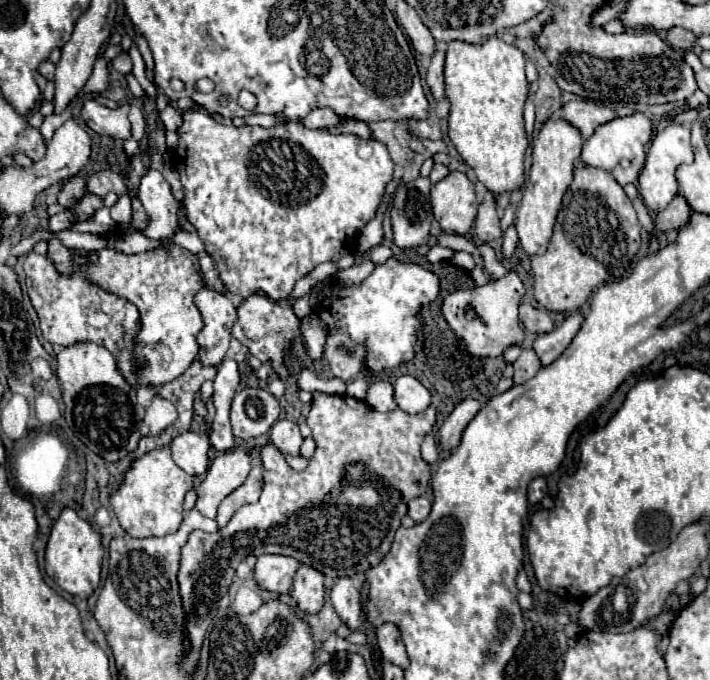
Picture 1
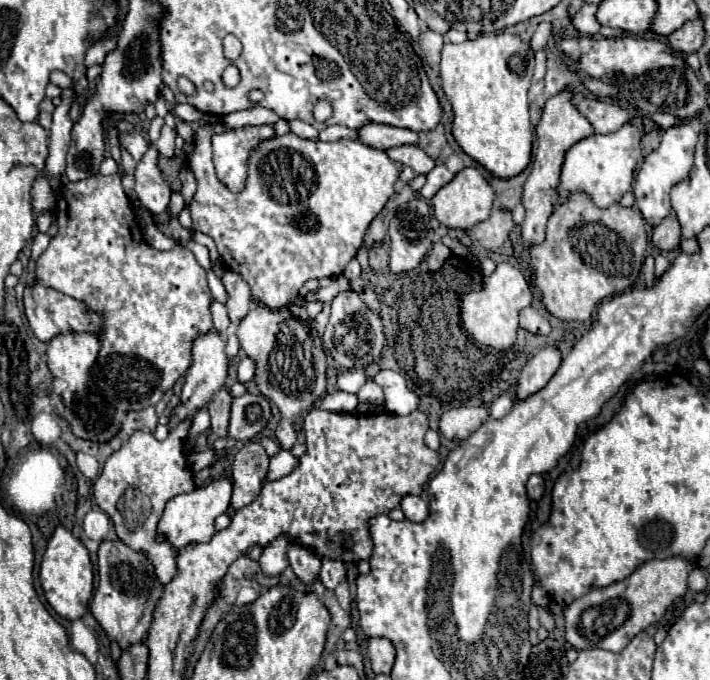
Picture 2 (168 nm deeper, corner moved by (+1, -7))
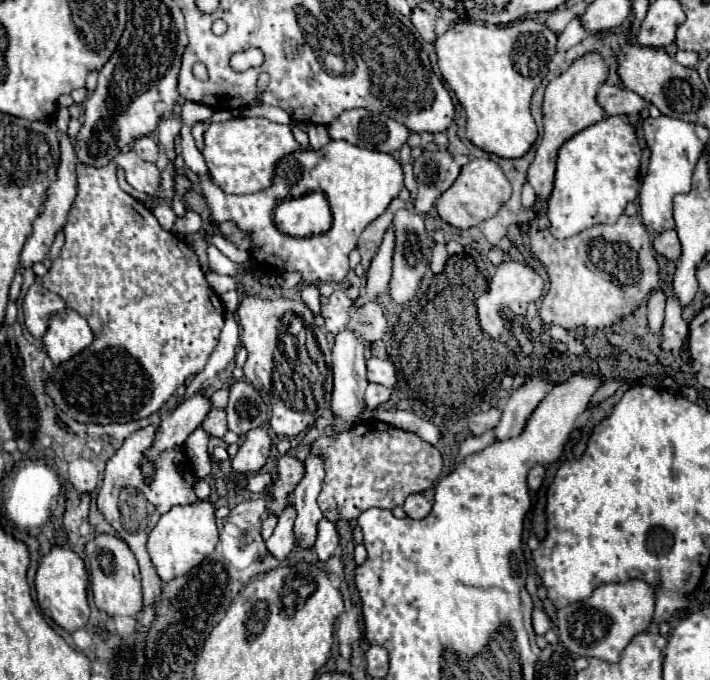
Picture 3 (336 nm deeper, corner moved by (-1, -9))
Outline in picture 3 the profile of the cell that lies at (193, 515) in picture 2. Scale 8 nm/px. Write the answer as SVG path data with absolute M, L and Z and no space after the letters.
M206 499L206 501L196 501L194 505L184 505L184 507L176 505L166 515L160 517L158 525L148 535L148 553L162 581L168 583L174 577L184 575L194 565L198 565L208 553L214 551L218 541L214 511L216 511L216 505L210 499Z

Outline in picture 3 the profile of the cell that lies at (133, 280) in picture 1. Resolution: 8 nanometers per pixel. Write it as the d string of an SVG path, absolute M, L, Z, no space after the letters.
M78 163L76 173L78 173L78 195L76 195L76 199L74 199L74 203L70 207L68 221L66 221L66 225L62 229L64 235L66 235L66 241L64 241L64 247L62 247L60 255L52 261L50 271L42 277L42 283L52 293L58 293L66 301L66 305L70 309L74 309L80 317L84 317L88 321L90 329L94 331L94 343L90 347L86 347L82 353L78 353L76 357L72 357L70 361L58 365L56 375L52 379L48 379L46 389L48 389L50 397L54 399L56 407L62 409L66 415L74 417L80 423L108 425L108 423L124 423L126 419L142 419L142 417L148 417L150 413L158 411L176 393L178 385L182 385L186 381L186 377L198 375L204 369L210 353L214 351L214 347L218 343L218 335L220 335L220 329L224 325L224 307L222 307L220 297L208 285L208 281L204 277L204 271L200 269L198 255L194 253L194 249L188 243L184 243L182 239L174 237L170 231L162 229L158 225L158 219L152 215L152 211L148 207L144 207L140 201L136 201L134 197L130 197L128 193L124 193L118 187L116 165L114 163L110 163L110 165L102 167L102 169Z

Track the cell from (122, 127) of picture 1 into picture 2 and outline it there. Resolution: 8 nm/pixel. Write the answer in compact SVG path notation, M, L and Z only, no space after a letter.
M136 131L122 135L120 143L122 143L122 147L124 147L132 157L134 157L134 161L140 161L142 155L146 153L146 149L148 149L146 139L144 139L140 133L136 133Z

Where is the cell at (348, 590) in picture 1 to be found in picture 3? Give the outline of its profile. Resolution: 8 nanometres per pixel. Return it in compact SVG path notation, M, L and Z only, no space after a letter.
M322 519L320 525L318 525L318 539L316 539L316 545L314 545L314 549L318 553L318 559L328 561L330 557L334 557L336 547L338 547L336 527L334 527L332 521Z

